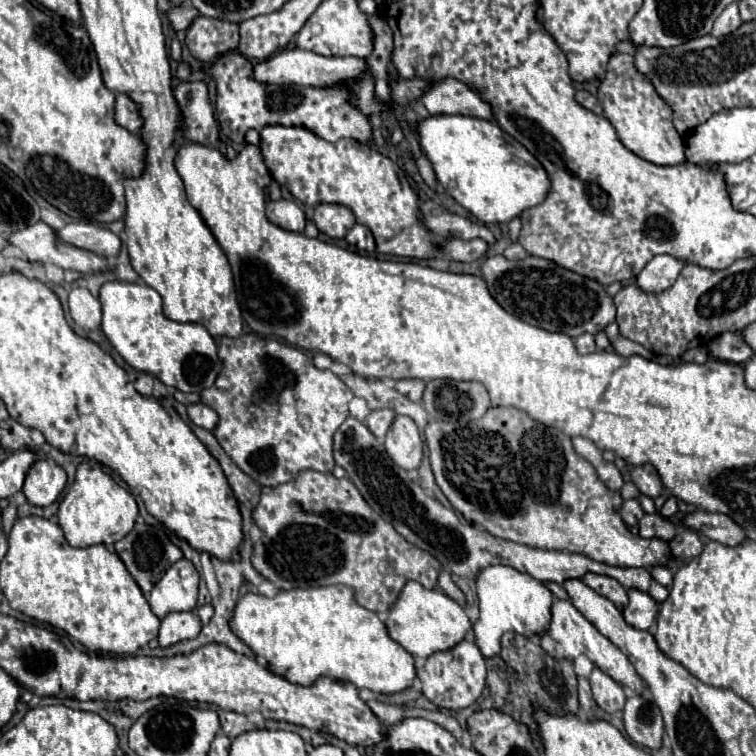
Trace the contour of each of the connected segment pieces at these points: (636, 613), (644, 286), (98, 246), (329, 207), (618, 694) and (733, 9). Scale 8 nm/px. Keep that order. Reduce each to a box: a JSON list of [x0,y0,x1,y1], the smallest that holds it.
[[623,590,657,630],[637,256,685,294],[57,222,121,258],[313,204,355,238],[589,668,627,714],[711,2,743,36]]

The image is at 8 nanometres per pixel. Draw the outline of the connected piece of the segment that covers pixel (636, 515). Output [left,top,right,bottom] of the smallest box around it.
[621,498,643,526]

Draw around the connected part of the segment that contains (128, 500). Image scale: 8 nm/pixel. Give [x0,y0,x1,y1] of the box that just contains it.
[57,462,139,548]

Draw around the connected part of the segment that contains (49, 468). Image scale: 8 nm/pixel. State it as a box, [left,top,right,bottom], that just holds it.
[23,460,67,506]

